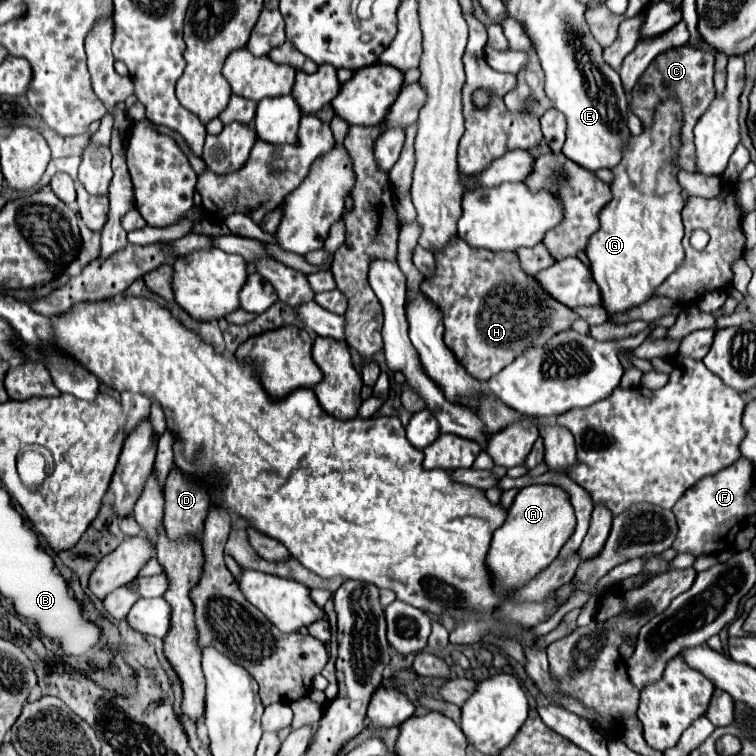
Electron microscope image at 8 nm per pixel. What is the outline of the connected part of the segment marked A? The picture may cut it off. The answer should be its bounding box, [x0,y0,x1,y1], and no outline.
[486,484,576,594]

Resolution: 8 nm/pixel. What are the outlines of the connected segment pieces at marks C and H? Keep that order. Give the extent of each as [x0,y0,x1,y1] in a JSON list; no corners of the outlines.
[[632,46,716,172],[420,236,578,382]]

